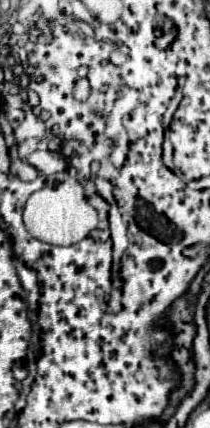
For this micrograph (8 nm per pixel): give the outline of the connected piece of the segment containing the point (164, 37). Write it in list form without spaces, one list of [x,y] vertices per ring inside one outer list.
[[[170,20],[168,23],[164,23],[163,27],[161,28],[161,32],[156,39],[156,46],[158,48],[167,49],[169,45],[174,41],[178,33],[178,27],[173,24]]]

